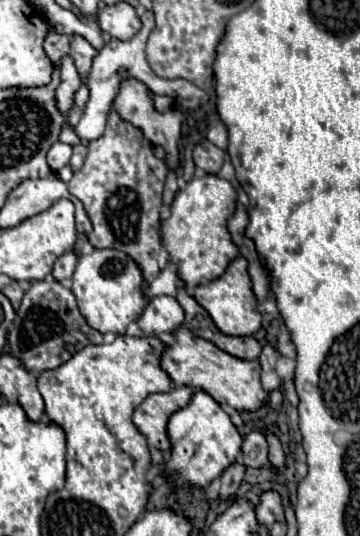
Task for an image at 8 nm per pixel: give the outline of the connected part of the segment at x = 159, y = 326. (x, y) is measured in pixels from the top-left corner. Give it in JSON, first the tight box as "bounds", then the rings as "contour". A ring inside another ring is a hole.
{"bounds":[139,296,185,332],"contour":[[[155,296],[143,316],[139,318],[139,326],[145,332],[173,332],[179,324],[183,324],[185,312],[181,310],[181,304],[173,296]]]}

